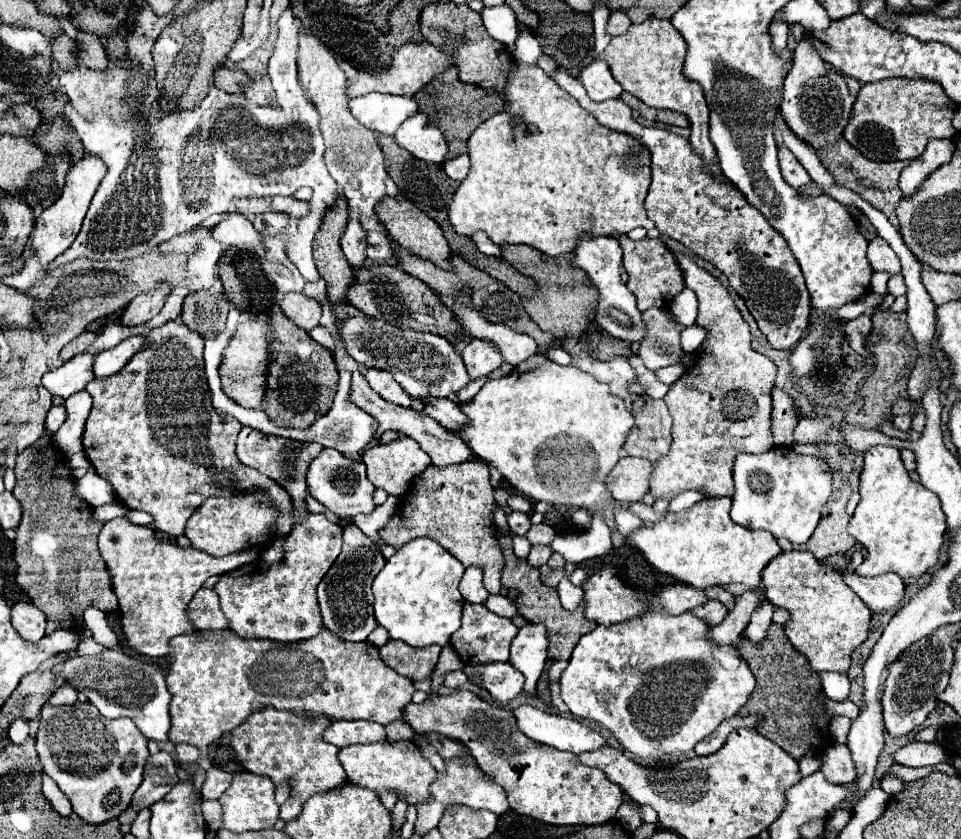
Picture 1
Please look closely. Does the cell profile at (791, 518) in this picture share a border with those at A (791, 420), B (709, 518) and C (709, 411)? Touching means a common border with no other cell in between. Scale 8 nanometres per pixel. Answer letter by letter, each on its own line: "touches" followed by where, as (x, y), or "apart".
A: touches (782, 445)
B: touches (748, 527)
C: touches (734, 460)

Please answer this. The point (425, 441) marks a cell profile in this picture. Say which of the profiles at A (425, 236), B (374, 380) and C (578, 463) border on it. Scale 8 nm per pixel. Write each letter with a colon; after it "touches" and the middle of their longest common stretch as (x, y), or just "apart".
A: apart
B: touches (380, 395)
C: touches (465, 443)

